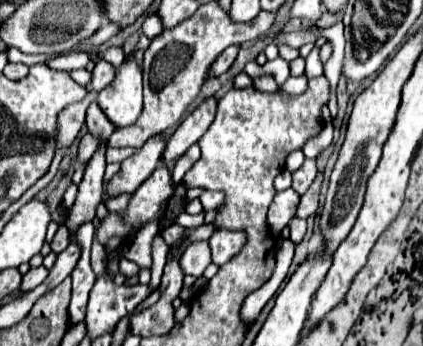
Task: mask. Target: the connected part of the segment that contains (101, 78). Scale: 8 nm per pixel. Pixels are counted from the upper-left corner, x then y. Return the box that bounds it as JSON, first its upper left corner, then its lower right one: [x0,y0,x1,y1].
[85,59,115,91]

